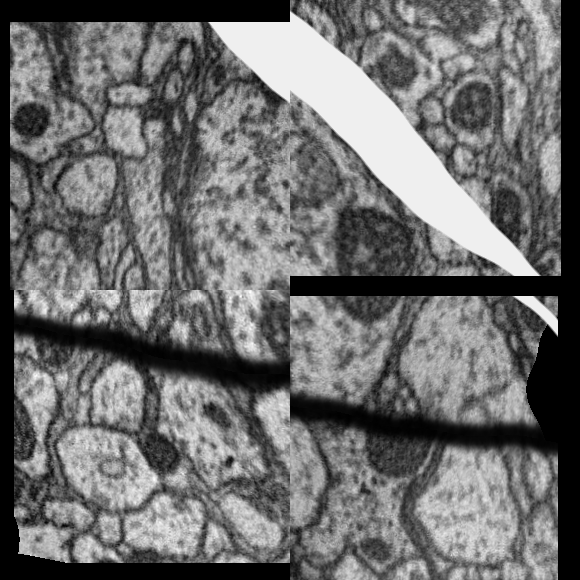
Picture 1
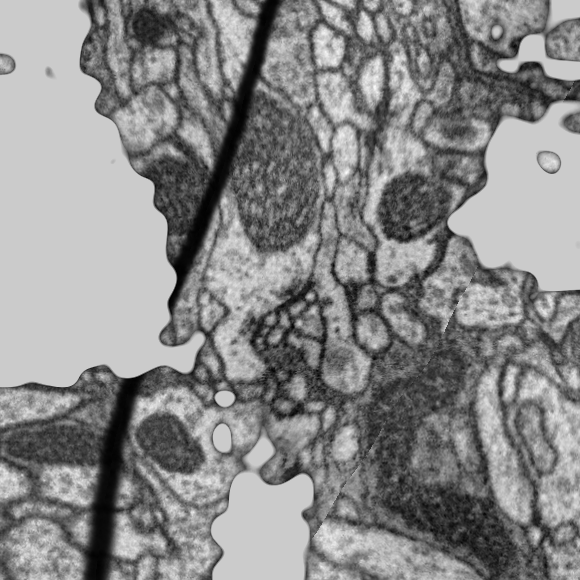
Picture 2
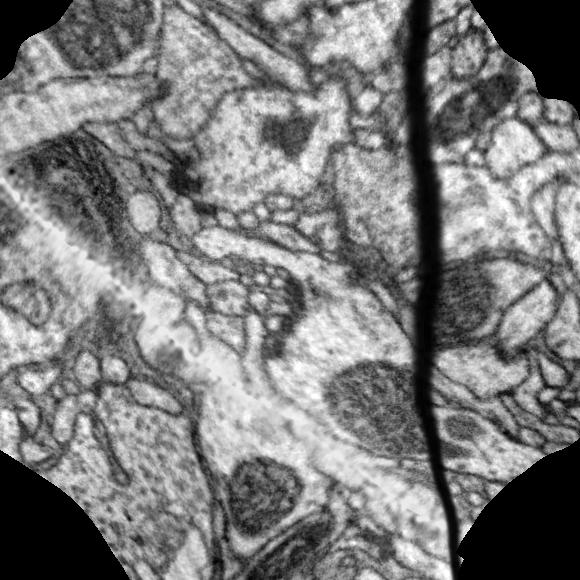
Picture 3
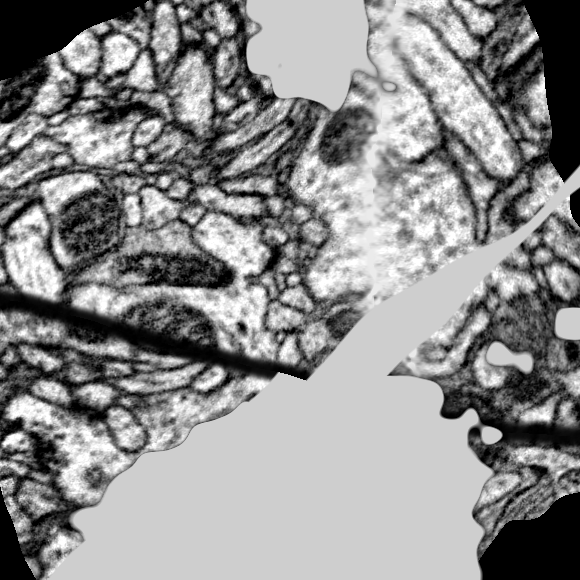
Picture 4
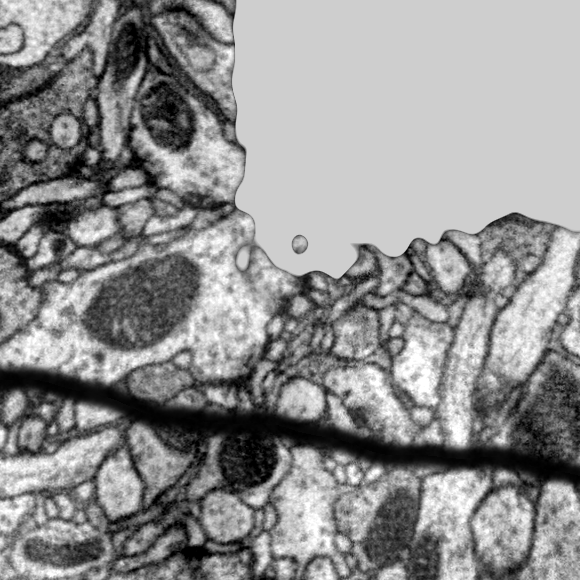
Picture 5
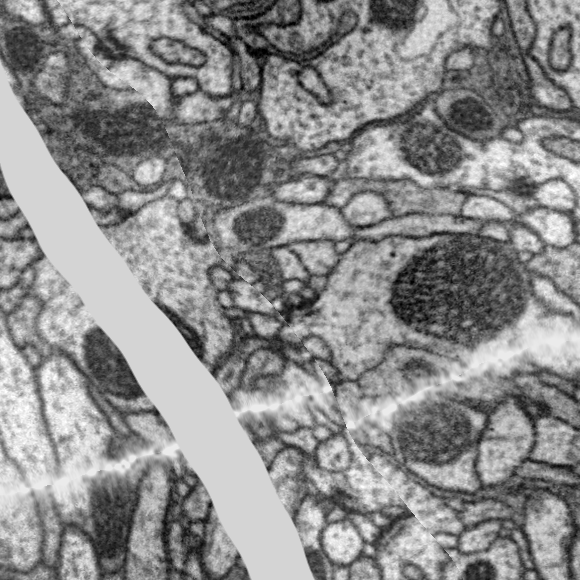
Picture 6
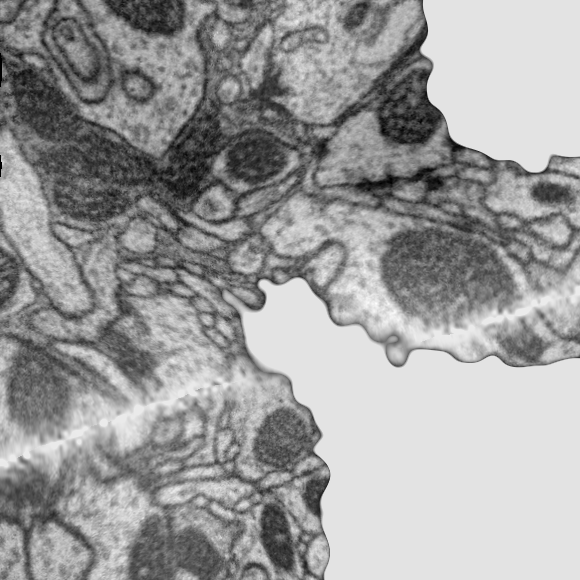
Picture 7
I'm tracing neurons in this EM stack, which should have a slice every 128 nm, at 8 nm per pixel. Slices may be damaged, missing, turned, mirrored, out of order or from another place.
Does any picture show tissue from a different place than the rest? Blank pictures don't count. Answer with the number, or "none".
1

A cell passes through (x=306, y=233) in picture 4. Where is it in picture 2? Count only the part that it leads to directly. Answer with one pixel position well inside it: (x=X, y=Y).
(x=255, y=391)

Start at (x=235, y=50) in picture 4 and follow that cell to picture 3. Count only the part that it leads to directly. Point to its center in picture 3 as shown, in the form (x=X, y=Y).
(x=401, y=197)

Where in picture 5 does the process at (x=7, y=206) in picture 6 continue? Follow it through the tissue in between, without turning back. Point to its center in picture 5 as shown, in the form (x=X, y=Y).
(x=527, y=264)

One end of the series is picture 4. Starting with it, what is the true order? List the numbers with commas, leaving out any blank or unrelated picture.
4, 6, 2, 3, 7, 5

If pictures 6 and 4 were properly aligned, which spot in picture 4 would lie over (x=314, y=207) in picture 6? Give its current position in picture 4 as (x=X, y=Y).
(x=317, y=356)

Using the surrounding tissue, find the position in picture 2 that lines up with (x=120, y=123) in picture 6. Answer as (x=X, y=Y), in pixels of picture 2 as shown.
(x=431, y=453)

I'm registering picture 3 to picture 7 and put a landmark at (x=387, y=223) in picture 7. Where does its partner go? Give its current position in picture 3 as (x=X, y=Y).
(x=309, y=400)

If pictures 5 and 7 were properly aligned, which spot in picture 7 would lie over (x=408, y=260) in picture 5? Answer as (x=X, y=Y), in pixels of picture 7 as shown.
(x=172, y=256)

